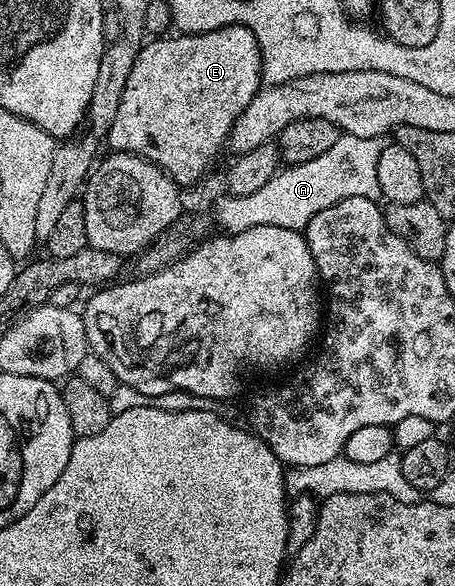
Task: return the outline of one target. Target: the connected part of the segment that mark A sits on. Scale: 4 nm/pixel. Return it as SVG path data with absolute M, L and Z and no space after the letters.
M341 134L338 142L325 150L319 158L310 162L281 167L266 182L266 186L254 190L254 194L234 196L225 194L216 200L212 212L225 233L241 232L250 226L286 226L295 232L301 231L314 218L330 206L346 198L381 199L378 186L378 154L382 154L385 141L379 136L358 138Z

